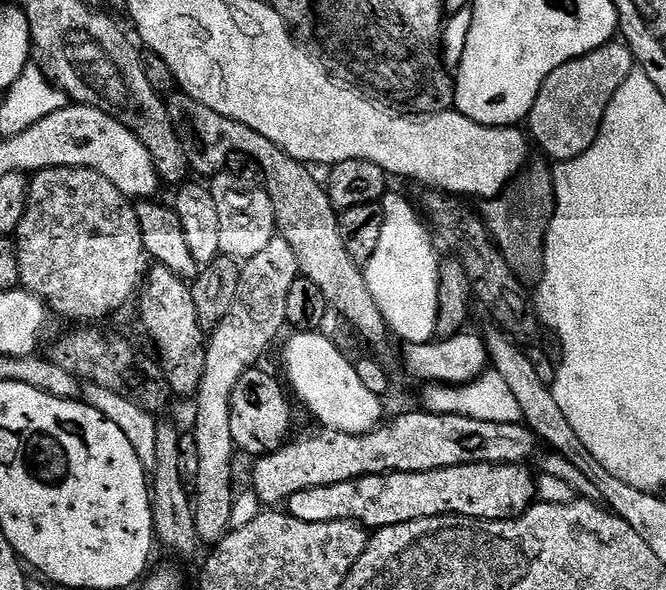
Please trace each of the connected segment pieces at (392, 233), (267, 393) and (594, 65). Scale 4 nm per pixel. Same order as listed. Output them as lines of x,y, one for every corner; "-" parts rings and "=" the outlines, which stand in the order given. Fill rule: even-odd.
389,190
384,193
382,207
382,238
378,238
378,250
374,250
374,258
363,265
364,277
393,337
400,339
401,336
404,344
427,344
435,337
438,318
440,260
436,256
437,245
421,213
406,197
=
257,366
251,368
246,374
242,374
232,395
230,430
234,434
237,449
241,453
249,452
252,458
268,456
271,452
283,448
289,439
288,431
292,428
293,401
286,391
281,377
279,375
277,375
278,377
271,376
262,369
263,367
-
287,395
290,401
288,401
=
623,42
607,44
586,53
582,58
574,58
558,66
558,70
554,70
554,74
542,82
538,98
534,98
534,106
526,117
527,131
535,147
537,144
552,162
573,160
590,150
598,138
602,118
614,94
618,94
618,86
622,86
633,71
634,57

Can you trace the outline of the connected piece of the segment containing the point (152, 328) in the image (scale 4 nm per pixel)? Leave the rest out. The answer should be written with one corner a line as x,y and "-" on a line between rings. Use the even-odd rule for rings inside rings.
154,264
145,273
139,300
140,316
160,350
160,365
173,395
193,397
204,376
207,341
205,329
198,318
191,285
172,270

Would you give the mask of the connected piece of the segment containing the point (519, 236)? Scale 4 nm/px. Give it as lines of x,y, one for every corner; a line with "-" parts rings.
529,163
524,171
499,196
494,196
483,201
484,208
482,207
482,215
484,217
484,224
490,230
494,243
500,247
500,253
504,255
508,265
517,274
532,272
535,268
537,271
544,263
546,234
552,221
552,215
556,213
556,187
552,181
554,172
547,163
544,164

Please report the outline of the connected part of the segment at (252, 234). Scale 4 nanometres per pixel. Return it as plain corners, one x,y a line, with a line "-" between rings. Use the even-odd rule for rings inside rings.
225,170
219,176
211,177
210,191
218,206
218,230
220,231
219,246
221,253
231,256
237,262
254,258
278,234
276,231
276,215
270,202
268,192
263,186
251,188
244,180
231,176

